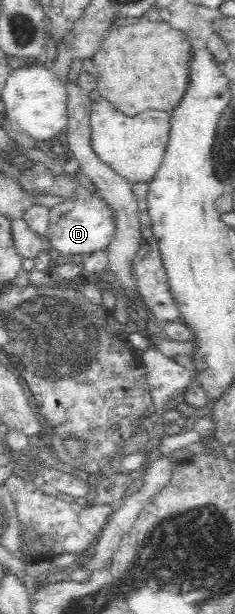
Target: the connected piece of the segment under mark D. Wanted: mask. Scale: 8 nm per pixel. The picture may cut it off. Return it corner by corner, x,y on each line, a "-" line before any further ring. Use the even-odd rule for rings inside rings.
48,168
46,173
26,172
20,182
22,190
26,192
48,192
64,199
60,204
50,208
49,224
45,244
50,248
53,256
80,256
78,261
94,252
105,252
114,234
114,223
106,203
98,196
92,187
90,179
86,179
82,172
76,176
72,174
53,174

